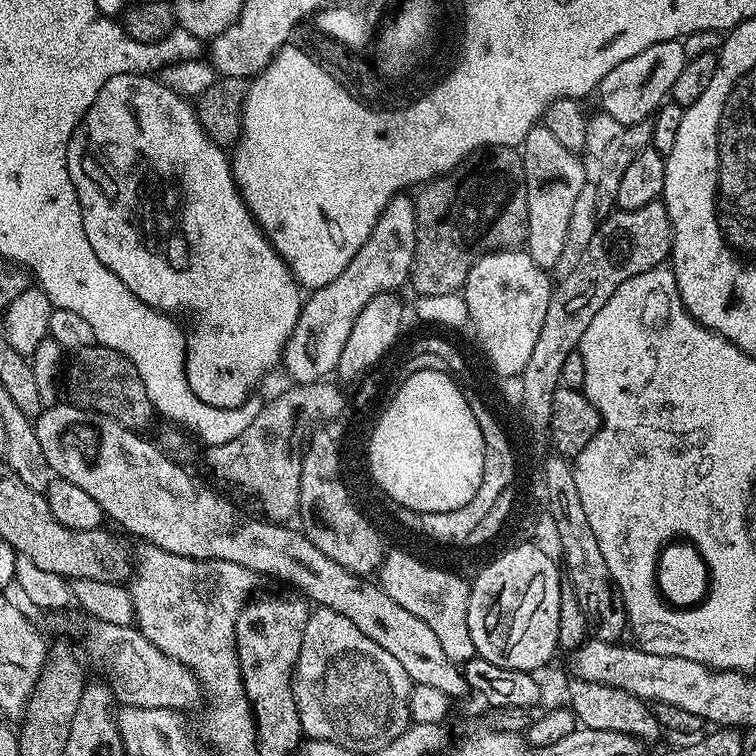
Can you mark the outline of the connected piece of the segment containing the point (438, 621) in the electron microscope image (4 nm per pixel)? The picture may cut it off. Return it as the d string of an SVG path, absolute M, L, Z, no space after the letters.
M389 551L378 569L378 583L386 590L386 594L390 594L390 598L394 598L394 602L398 602L398 606L410 610L410 614L422 618L422 622L426 622L426 626L434 630L438 643L442 646L442 654L446 654L446 658L463 666L476 655L474 638L470 638L470 622L466 622L467 597L460 580L442 572L429 572L429 568L423 566L420 556Z

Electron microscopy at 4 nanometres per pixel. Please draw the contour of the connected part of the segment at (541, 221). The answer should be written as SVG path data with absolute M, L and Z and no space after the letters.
M542 126L534 127L526 134L522 145L526 170L526 202L528 203L528 238L526 251L538 267L550 270L566 247L566 230L570 230L570 214L574 214L574 202L582 194L586 177L584 164L577 153L566 150L555 140L554 134Z

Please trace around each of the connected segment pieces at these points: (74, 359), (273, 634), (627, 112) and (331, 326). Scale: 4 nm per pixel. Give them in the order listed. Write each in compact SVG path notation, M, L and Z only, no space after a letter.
M98 343L79 348L67 357L62 388L63 391L68 391L67 403L85 408L87 412L109 416L123 428L144 430L154 417L150 394L146 394L146 386L142 386L138 370L134 370L132 363L118 354L118 350L110 350Z
M303 595L264 596L261 600L249 599L236 619L236 652L240 655L240 674L244 678L244 689L252 703L252 714L256 718L259 739L296 740L301 739L300 719L296 699L292 693L292 677L296 675L298 654L302 650L302 638L310 615L310 604Z
M667 40L646 46L642 54L634 54L634 58L618 62L618 66L614 66L614 70L602 78L598 89L599 107L622 125L637 124L649 119L669 99L674 81L678 74L682 74L685 59L684 45L680 40Z
M398 194L388 203L386 210L382 210L370 238L366 238L366 242L362 246L362 250L358 250L358 254L354 254L354 258L350 258L350 266L346 266L346 270L342 270L342 274L338 274L338 278L334 278L334 282L326 282L326 286L311 289L301 303L300 317L290 338L284 343L282 353L282 368L285 368L296 379L293 381L297 385L316 384L319 380L329 379L335 373L338 357L342 354L346 341L350 338L350 329L354 326L358 314L362 314L366 302L370 302L370 298L374 298L376 294L394 292L403 289L403 284L405 287L409 283L415 249L416 202L411 195Z

